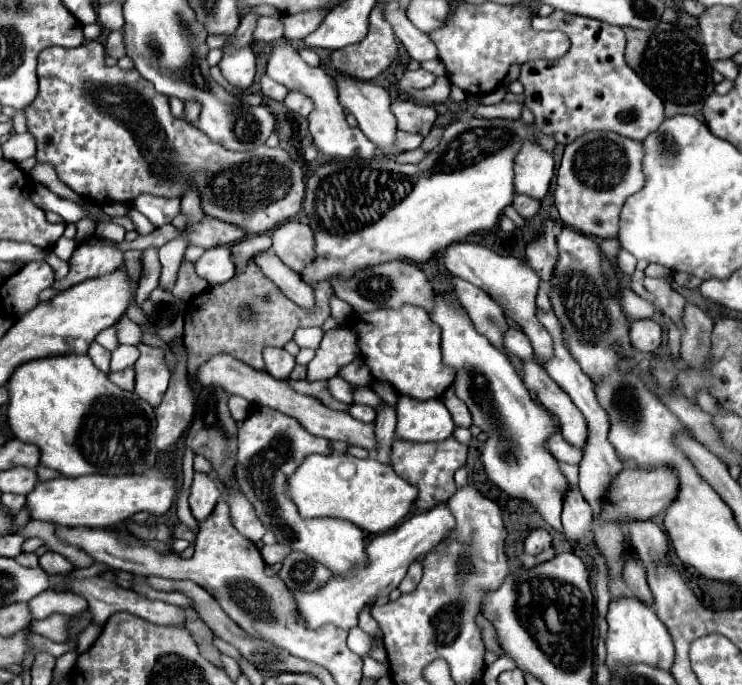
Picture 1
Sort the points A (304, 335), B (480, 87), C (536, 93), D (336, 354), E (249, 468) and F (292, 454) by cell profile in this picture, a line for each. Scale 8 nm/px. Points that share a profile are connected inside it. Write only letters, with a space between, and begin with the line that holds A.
A
B
C
D
E F

